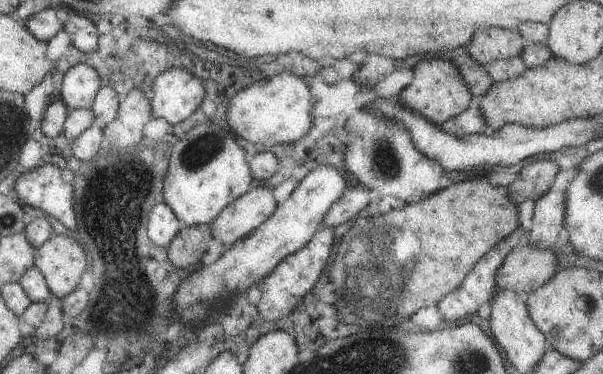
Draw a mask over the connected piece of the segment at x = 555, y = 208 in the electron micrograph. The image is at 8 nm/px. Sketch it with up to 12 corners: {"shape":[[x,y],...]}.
{"shape":[[564,191],[533,203],[528,244],[554,249],[562,229]]}

